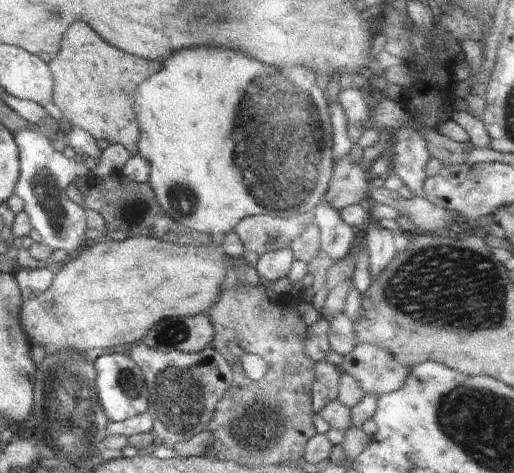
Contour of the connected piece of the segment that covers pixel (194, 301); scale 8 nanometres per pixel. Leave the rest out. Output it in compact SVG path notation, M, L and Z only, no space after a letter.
M131 235L115 241L104 236L96 242L88 242L80 254L70 256L65 263L59 265L54 270L52 285L43 294L24 300L24 328L34 342L52 342L52 348L48 348L48 352L56 350L54 346L72 346L80 352L88 352L92 348L110 348L114 344L134 344L142 340L144 334L160 320L208 314L219 300L221 287L225 284L224 257L220 244L219 247L178 245L145 235Z

